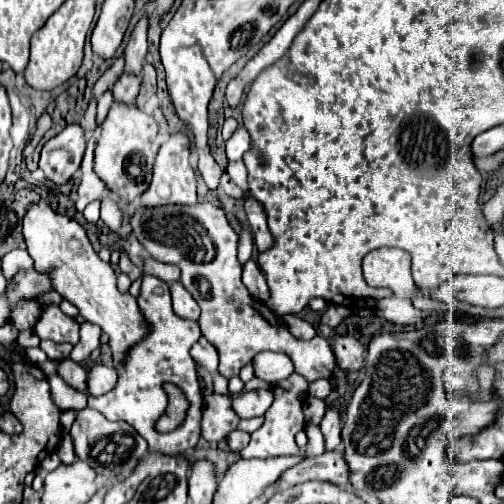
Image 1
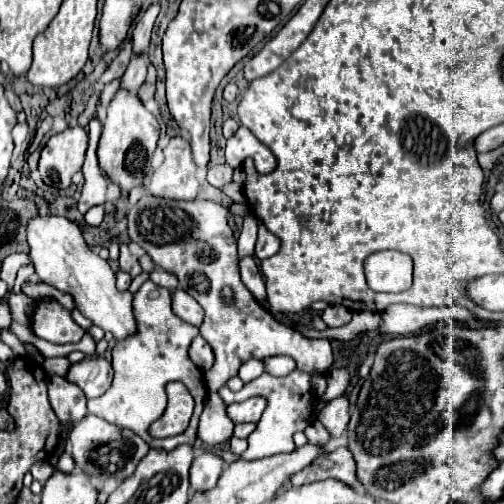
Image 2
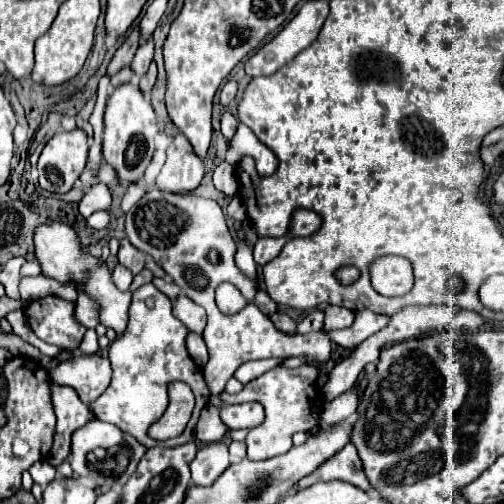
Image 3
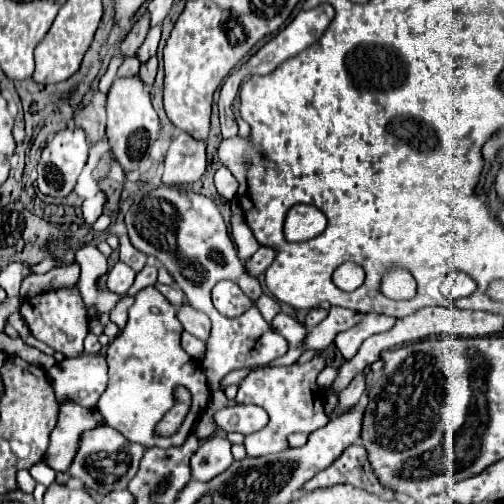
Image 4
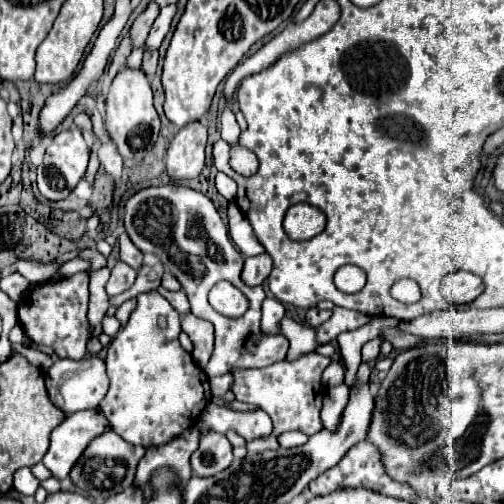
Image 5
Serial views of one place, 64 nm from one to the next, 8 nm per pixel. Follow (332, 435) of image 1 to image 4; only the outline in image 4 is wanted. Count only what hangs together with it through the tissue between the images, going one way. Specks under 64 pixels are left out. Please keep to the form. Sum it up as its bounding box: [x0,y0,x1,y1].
[338,372,366,414]

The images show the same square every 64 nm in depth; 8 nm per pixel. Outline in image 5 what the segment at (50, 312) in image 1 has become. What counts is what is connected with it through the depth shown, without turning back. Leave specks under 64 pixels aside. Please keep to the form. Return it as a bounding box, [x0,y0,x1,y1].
[18,272,92,360]

